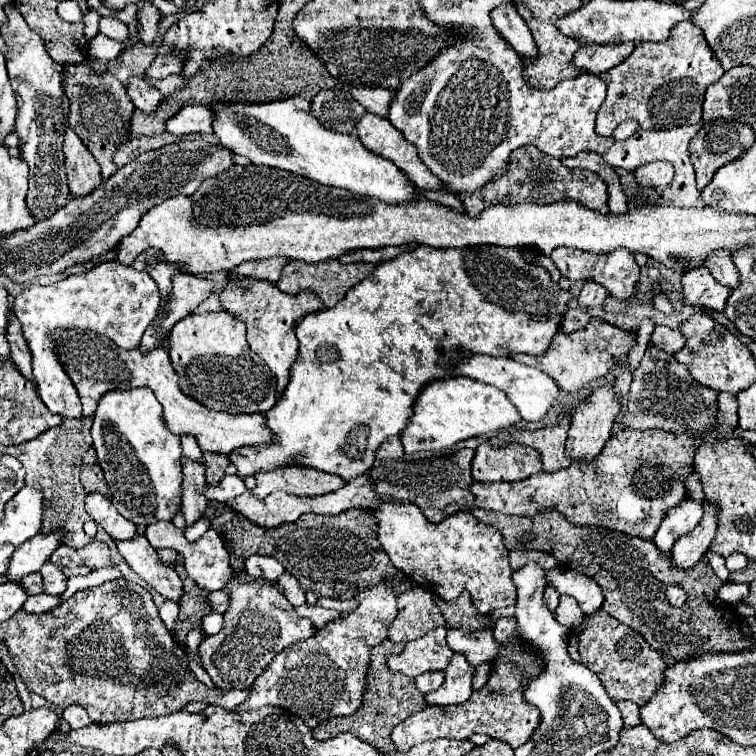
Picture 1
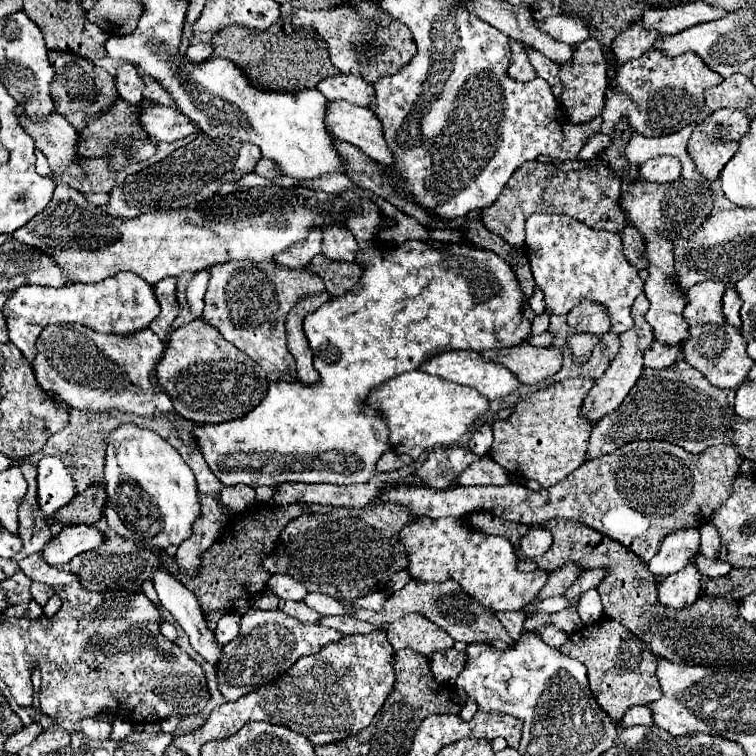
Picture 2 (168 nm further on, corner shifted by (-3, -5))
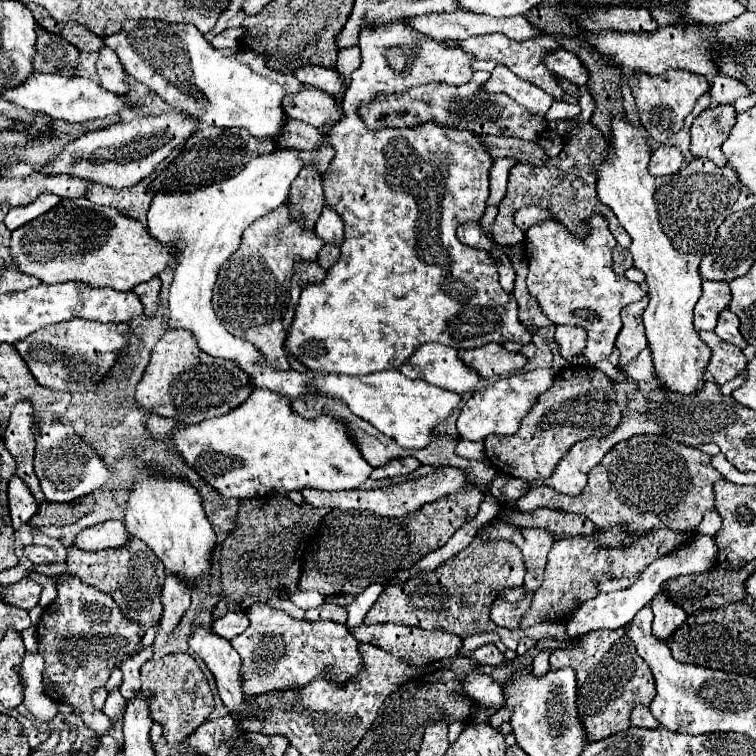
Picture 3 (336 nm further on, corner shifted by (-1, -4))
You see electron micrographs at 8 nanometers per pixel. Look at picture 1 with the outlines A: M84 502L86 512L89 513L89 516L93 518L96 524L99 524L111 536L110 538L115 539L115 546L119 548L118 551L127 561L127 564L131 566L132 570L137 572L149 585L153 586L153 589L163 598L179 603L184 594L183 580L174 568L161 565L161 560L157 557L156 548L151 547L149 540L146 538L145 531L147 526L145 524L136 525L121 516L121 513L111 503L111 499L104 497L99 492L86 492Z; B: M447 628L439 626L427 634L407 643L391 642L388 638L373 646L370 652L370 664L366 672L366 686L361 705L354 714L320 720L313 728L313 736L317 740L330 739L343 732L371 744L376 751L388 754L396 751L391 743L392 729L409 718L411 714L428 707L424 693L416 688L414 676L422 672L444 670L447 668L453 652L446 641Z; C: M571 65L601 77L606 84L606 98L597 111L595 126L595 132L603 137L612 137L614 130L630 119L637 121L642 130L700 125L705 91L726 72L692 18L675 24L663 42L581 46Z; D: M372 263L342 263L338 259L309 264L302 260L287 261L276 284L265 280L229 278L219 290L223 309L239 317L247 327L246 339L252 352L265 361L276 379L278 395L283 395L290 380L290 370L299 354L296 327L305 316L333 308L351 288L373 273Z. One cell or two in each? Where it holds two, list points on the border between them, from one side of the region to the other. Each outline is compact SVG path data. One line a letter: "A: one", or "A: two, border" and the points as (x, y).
A: two, border (136, 525), (133, 536), (115, 539)
B: two, border (404, 643), (403, 647), (392, 653), (385, 662), (392, 671), (413, 678)
C: two, border (636, 43), (626, 58), (600, 76)
D: two, border (276, 284), (281, 291), (289, 295), (296, 295), (304, 290), (312, 291), (325, 307)

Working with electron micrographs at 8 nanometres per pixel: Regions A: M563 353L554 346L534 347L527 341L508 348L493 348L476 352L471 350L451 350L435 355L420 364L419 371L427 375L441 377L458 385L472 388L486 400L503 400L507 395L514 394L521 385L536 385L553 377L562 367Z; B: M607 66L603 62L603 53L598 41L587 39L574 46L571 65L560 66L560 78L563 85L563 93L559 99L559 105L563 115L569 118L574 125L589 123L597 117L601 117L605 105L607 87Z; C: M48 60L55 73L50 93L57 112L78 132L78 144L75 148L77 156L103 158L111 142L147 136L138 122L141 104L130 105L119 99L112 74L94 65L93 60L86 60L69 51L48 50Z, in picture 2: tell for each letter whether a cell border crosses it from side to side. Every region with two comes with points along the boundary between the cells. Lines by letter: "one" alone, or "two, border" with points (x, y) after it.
A: two, border (480, 354), (505, 366), (522, 384)
B: one
C: two, border (119, 100), (94, 115), (78, 132)

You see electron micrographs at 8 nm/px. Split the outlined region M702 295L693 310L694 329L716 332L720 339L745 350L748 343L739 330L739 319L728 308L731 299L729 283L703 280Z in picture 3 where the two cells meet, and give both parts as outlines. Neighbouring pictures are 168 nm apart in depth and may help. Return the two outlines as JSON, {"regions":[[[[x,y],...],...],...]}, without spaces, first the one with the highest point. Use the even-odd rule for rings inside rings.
{"regions":[[[[703,280],[701,287],[702,295],[693,310],[694,329],[714,331],[720,311],[730,305],[729,283]]],[[[724,308],[724,311],[720,311],[718,315],[718,321],[714,331],[717,336],[720,336],[720,339],[734,344],[737,348],[745,350],[748,343],[742,337],[742,334],[739,330],[739,319],[730,308]]]]}

